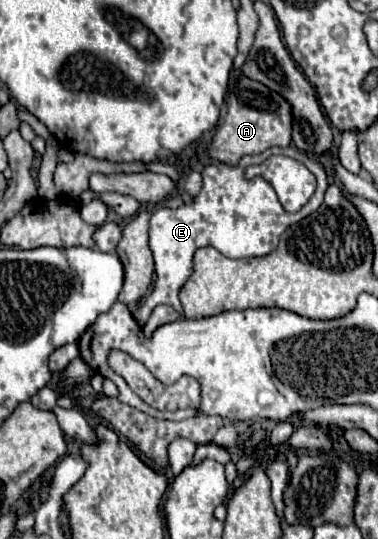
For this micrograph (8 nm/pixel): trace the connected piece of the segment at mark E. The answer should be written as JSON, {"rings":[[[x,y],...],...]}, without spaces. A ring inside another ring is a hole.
{"rings":[[[270,147],[268,151],[264,151],[260,155],[244,155],[238,161],[238,165],[234,165],[234,167],[226,165],[226,163],[206,165],[202,171],[202,189],[198,195],[182,193],[182,199],[184,199],[182,207],[178,207],[178,209],[158,207],[150,217],[150,249],[152,249],[154,261],[156,261],[156,283],[154,283],[152,293],[140,303],[140,307],[134,315],[138,325],[144,327],[146,319],[150,317],[154,307],[162,305],[162,303],[172,305],[176,311],[180,311],[180,315],[184,319],[182,305],[178,301],[178,291],[182,289],[182,285],[186,283],[186,279],[192,273],[192,255],[196,249],[210,245],[232,259],[268,255],[278,247],[280,235],[292,223],[298,223],[300,219],[314,213],[322,205],[326,187],[328,187],[328,177],[326,177],[324,165],[318,163],[316,159],[308,157],[304,151],[298,151],[296,147],[284,147],[284,149]],[[278,153],[292,157],[296,161],[302,161],[318,179],[316,193],[306,203],[306,207],[302,207],[298,213],[284,211],[284,207],[280,205],[280,201],[276,197],[276,191],[262,177],[254,177],[250,181],[244,179],[244,169],[248,165],[260,165],[270,155],[278,155]]]}

